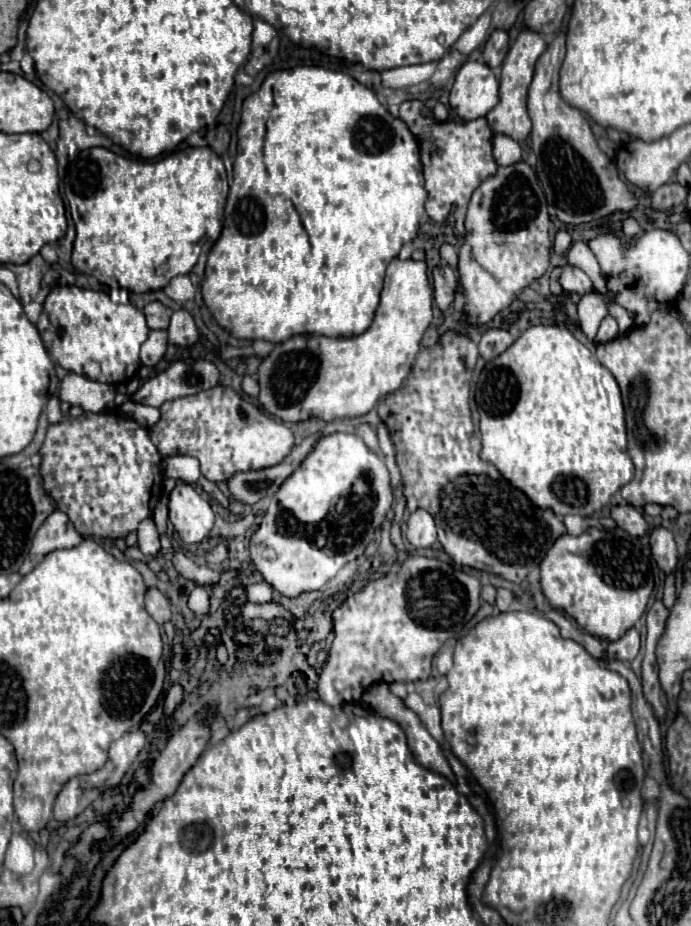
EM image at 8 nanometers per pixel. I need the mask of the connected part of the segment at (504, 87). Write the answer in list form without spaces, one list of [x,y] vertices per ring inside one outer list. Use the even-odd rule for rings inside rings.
[[[524,30],[520,32],[520,36],[516,38],[516,42],[512,44],[504,64],[502,64],[502,76],[500,76],[500,104],[496,104],[496,108],[492,108],[492,112],[488,112],[486,120],[488,126],[492,128],[492,132],[496,134],[506,134],[512,136],[514,140],[526,140],[532,128],[530,116],[526,112],[526,98],[528,98],[528,86],[532,82],[534,76],[534,66],[536,60],[540,58],[540,54],[544,54],[546,50],[546,42],[542,40],[540,34],[532,32],[532,30]]]

